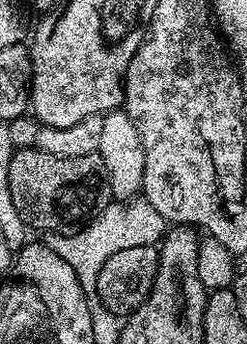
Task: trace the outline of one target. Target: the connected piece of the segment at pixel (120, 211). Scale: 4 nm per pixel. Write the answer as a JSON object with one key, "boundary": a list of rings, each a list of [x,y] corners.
{"boundary":[[[137,196],[131,200],[113,200],[101,214],[75,232],[48,232],[43,235],[42,242],[74,268],[85,294],[92,296],[96,292],[98,272],[114,252],[135,246],[156,246],[165,233],[166,223],[158,208],[143,196]]]}

